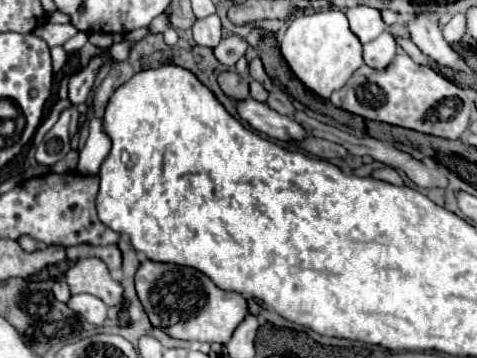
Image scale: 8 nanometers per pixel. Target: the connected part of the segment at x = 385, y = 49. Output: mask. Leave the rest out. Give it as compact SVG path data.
M382 32L376 40L364 44L364 62L370 68L382 70L396 56L396 40L390 32Z

